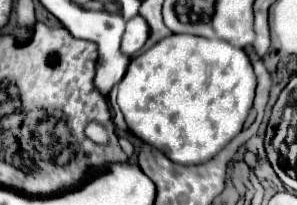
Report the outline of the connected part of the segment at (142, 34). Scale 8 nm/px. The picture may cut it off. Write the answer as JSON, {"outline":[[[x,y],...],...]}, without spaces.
{"outline":[[[134,16],[126,24],[126,32],[122,36],[122,54],[132,58],[146,44],[148,34],[150,34],[150,28],[148,28],[146,20],[142,16]]]}

